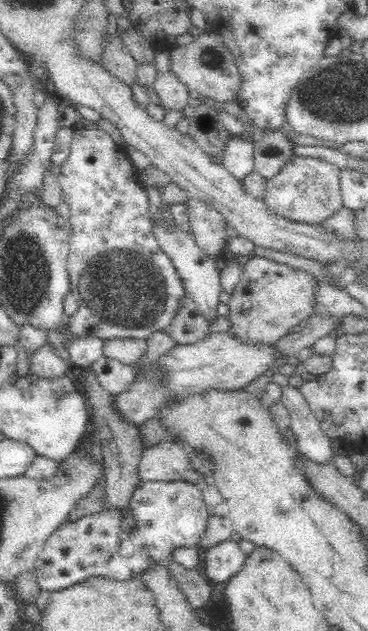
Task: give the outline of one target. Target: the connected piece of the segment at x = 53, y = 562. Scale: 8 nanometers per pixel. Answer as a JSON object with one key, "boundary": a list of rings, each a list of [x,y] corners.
{"boundary":[[[140,479],[122,507],[111,505],[65,522],[46,540],[33,573],[41,589],[51,591],[93,577],[119,582],[141,580],[157,568],[168,567],[179,548],[201,548],[210,515],[200,486],[182,480]]]}

